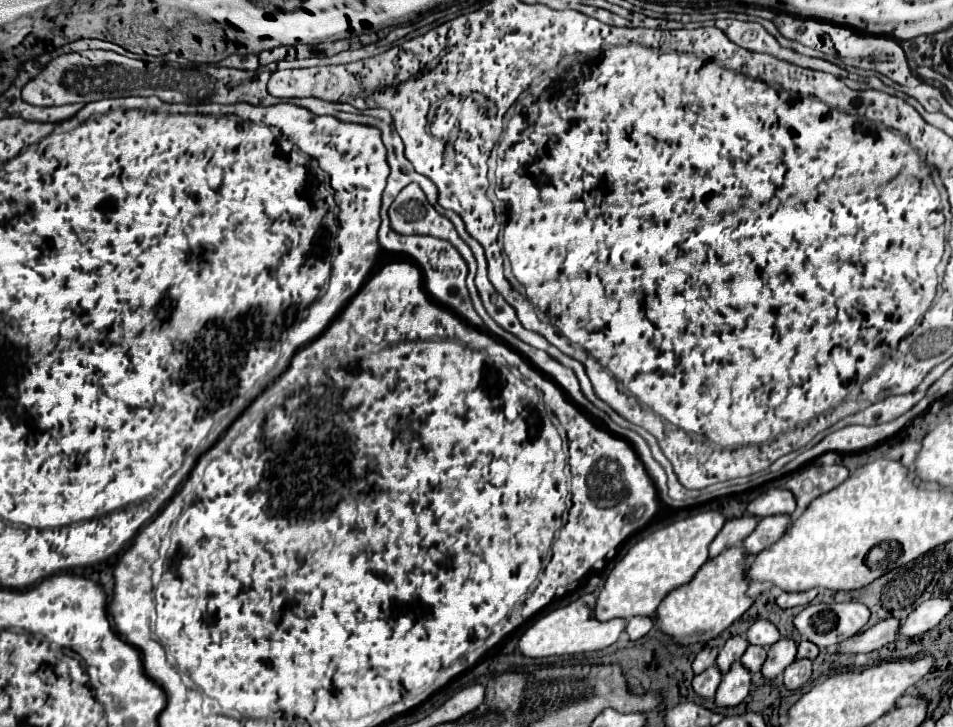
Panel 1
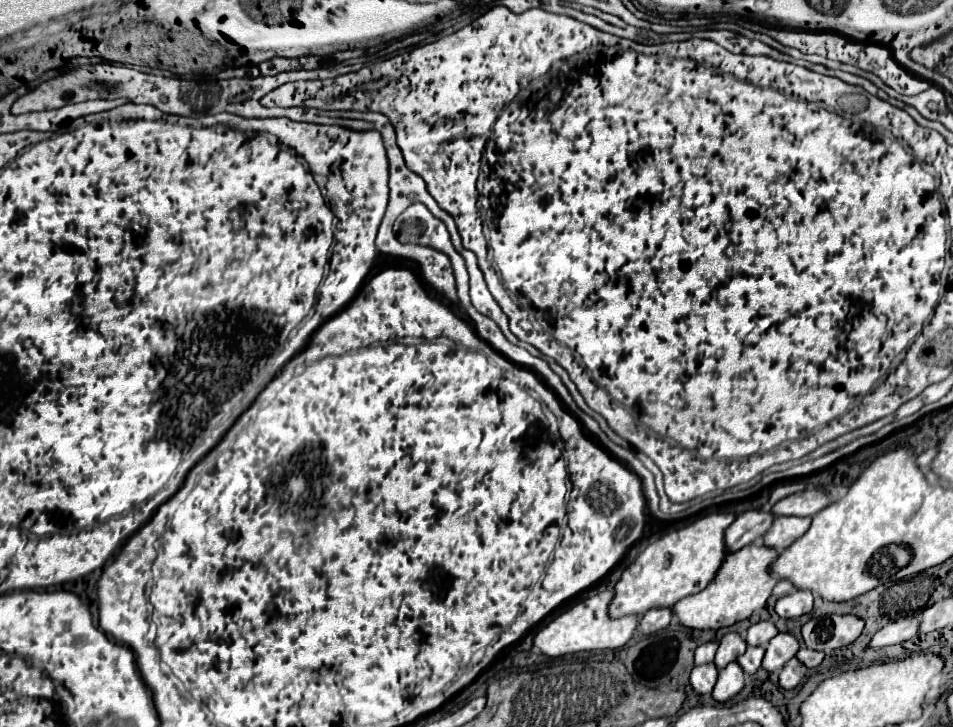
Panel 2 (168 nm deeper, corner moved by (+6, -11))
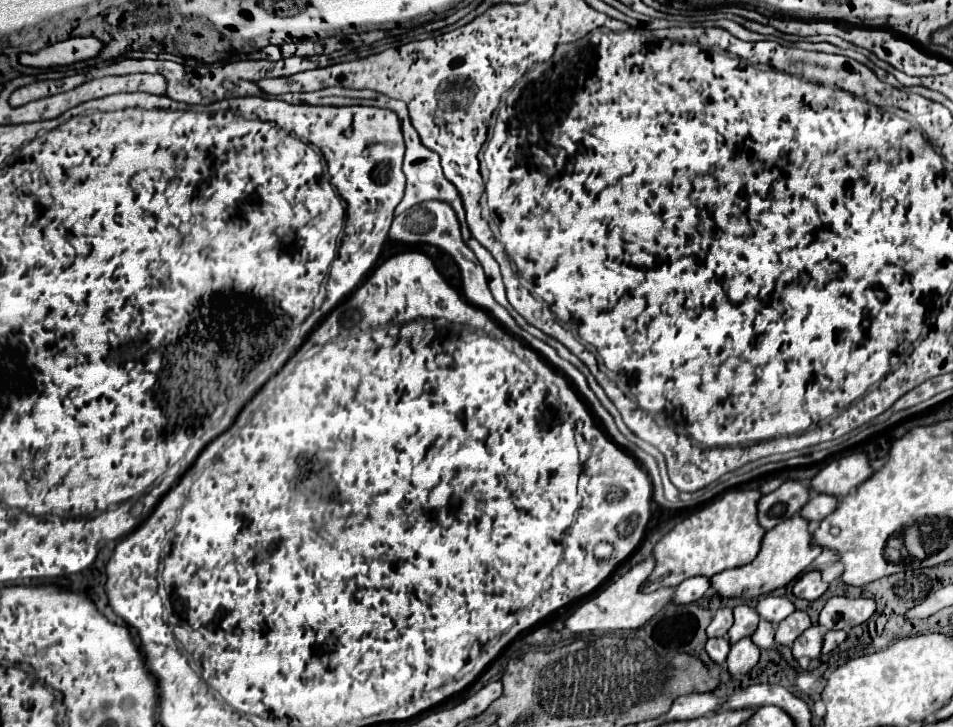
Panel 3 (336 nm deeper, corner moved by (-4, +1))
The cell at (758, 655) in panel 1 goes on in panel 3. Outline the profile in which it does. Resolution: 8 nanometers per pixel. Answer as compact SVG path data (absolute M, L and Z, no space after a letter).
M760 621L756 633L752 635L752 641L760 647L760 649L770 649L774 645L774 625L768 621Z

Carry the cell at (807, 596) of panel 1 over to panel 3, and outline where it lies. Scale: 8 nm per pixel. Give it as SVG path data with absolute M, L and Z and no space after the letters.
M808 571L804 573L792 587L794 597L798 599L806 599L806 601L816 601L820 595L824 595L826 591L826 583L822 583L820 571Z

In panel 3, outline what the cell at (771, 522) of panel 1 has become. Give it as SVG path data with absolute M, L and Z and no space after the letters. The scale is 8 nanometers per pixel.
M812 493L806 507L802 507L800 515L802 519L806 519L810 525L816 525L820 523L824 517L828 517L838 505L838 499L834 499L832 495L818 495L818 493Z

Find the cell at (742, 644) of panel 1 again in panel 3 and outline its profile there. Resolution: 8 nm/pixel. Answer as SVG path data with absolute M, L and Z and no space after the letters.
M748 605L736 607L734 609L734 625L728 631L728 641L736 643L738 639L750 637L756 631L758 623L760 623L760 615L754 609L750 609Z

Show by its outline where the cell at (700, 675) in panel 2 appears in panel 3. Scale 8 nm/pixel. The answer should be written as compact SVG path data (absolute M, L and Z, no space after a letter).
M720 637L720 639L708 639L708 643L706 643L706 653L710 655L710 659L716 665L722 665L726 661L728 651L730 651L730 643L724 637Z

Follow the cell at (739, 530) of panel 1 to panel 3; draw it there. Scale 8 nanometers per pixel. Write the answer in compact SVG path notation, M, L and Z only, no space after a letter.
M786 481L774 493L762 495L762 499L758 501L758 523L764 527L764 531L768 531L782 523L786 519L786 513L788 519L798 515L802 505L808 501L808 495L808 483Z

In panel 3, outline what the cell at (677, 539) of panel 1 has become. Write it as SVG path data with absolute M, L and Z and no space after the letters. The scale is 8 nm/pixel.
M732 489L680 521L654 545L652 557L656 567L642 585L642 591L652 593L660 587L676 587L690 577L712 577L750 563L758 555L764 535L764 529L756 521L756 503L760 495L760 491Z

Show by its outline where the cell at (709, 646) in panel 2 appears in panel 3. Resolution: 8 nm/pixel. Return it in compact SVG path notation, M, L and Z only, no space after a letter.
M718 609L706 633L708 637L726 637L730 627L732 627L732 609Z

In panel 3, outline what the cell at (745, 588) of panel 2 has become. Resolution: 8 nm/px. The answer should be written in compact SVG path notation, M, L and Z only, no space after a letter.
M794 515L792 519L766 531L766 535L762 537L762 547L752 563L714 575L710 579L710 585L714 587L716 595L726 597L726 599L760 597L760 595L772 593L774 589L780 589L786 583L790 583L792 579L796 579L820 553L822 553L822 549L812 543L812 535L808 533L808 523L800 515Z

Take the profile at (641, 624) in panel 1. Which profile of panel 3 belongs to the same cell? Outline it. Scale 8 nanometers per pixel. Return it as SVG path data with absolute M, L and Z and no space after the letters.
M692 577L692 579L686 579L684 583L680 583L676 587L676 593L674 593L674 599L672 603L692 603L692 601L698 601L702 595L706 595L710 591L710 583L706 577Z

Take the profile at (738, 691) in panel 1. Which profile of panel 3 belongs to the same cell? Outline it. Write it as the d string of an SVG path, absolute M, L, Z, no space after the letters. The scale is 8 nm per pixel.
M750 637L734 643L730 653L728 653L728 661L726 661L726 667L728 667L730 675L750 673L752 667L758 663L758 655L760 655L760 649L752 643Z

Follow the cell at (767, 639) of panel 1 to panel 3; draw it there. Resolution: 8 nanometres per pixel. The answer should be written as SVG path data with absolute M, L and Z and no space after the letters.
M766 597L758 603L756 611L768 623L778 625L782 619L786 619L790 613L794 613L794 605L786 597Z

